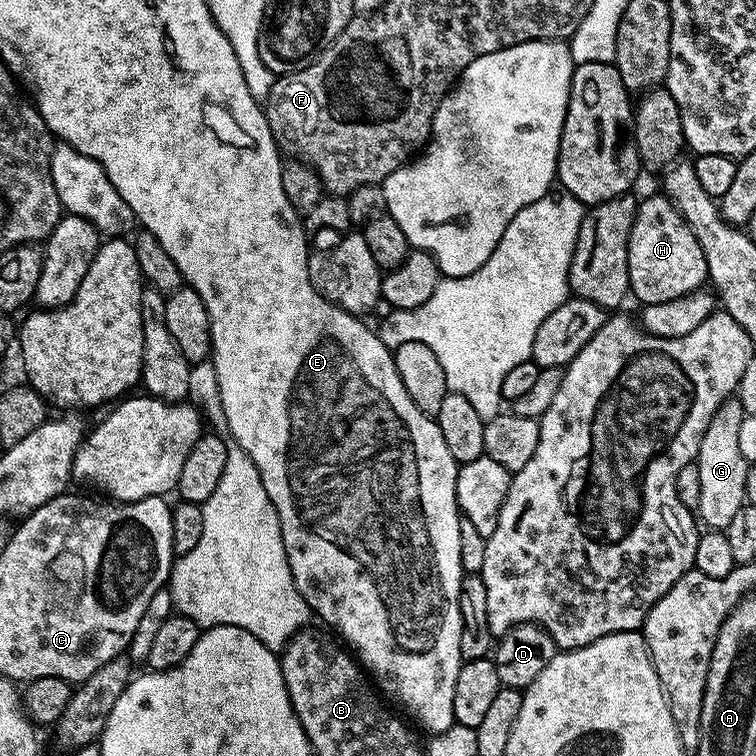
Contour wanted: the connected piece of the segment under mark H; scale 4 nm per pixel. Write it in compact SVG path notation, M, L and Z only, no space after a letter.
M663 194L641 199L636 206L636 217L628 243L628 286L631 295L637 296L641 305L670 302L672 298L682 298L686 294L703 289L707 280L708 267L702 254L702 246L698 246L698 238L694 238L680 211Z

